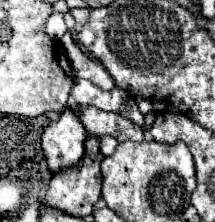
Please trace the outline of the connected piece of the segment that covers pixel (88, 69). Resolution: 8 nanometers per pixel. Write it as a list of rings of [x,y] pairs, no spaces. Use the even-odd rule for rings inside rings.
[[[70,30],[62,36],[62,46],[64,46],[64,50],[66,50],[68,58],[70,58],[70,64],[74,68],[76,78],[86,78],[86,80],[90,80],[92,84],[96,84],[98,88],[104,88],[104,90],[110,90],[110,88],[116,86],[112,76],[106,72],[106,68],[100,62],[96,62],[94,58],[86,56],[78,48],[78,44],[74,42]]]

